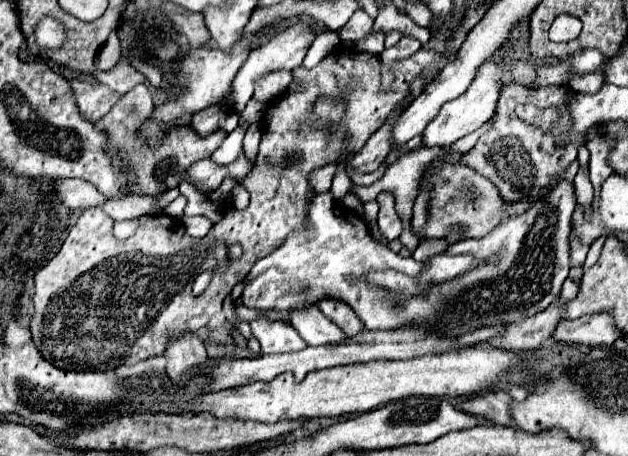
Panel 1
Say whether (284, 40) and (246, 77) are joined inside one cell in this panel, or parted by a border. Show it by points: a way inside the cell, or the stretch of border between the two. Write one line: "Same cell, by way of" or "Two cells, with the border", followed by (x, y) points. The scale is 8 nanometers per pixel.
Same cell, by way of (265, 59)

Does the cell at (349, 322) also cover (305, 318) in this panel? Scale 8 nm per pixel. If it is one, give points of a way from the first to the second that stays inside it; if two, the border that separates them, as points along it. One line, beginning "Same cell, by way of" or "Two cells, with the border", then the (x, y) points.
Two cells, with the border (318, 305), (319, 309), (323, 312), (323, 315), (326, 315), (332, 322), (335, 322), (335, 325), (338, 325), (350, 338)

